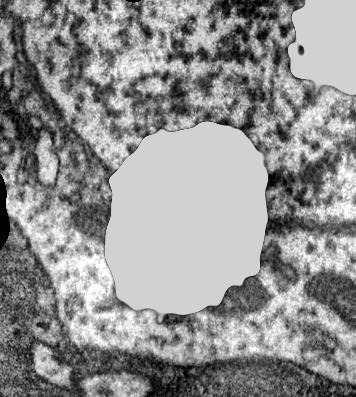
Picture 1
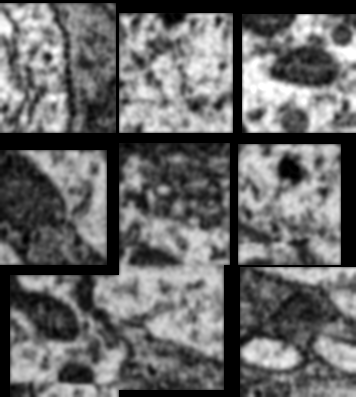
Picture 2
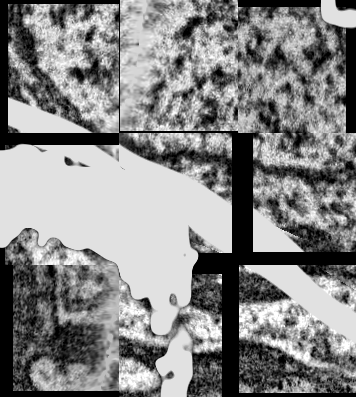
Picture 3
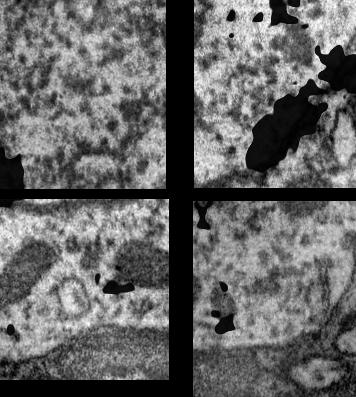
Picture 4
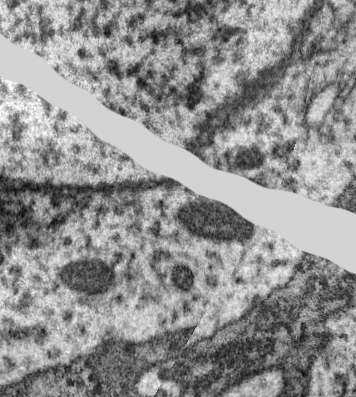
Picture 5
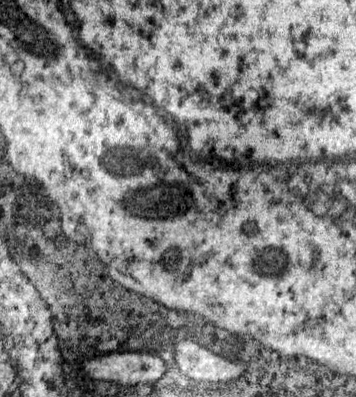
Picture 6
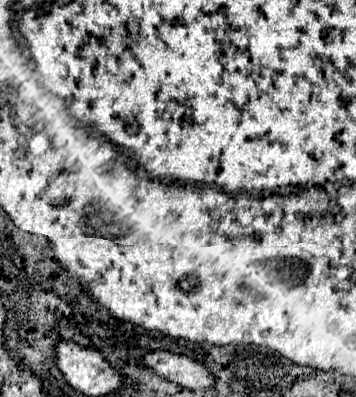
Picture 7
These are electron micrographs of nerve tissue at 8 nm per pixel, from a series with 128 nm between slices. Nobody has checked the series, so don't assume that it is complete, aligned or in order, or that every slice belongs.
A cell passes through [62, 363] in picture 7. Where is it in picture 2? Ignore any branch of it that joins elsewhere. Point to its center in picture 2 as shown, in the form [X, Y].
[265, 353]

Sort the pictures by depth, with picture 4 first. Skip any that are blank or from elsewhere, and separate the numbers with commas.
4, 1, 3, 7, 5, 6, 2

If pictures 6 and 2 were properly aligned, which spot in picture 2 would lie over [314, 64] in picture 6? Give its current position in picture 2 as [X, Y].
[171, 73]

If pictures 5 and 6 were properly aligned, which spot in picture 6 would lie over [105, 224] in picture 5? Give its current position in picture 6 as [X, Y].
[248, 211]

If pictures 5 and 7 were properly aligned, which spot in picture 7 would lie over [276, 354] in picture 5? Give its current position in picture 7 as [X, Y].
[88, 341]

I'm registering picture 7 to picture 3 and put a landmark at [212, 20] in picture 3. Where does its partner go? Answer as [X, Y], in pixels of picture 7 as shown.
[193, 49]

